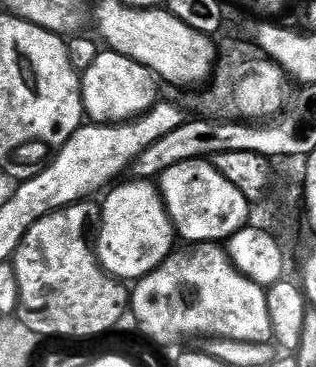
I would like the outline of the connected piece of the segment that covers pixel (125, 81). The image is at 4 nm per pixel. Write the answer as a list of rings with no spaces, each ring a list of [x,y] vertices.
[[[109,48],[96,56],[96,62],[87,71],[80,74],[82,80],[82,103],[85,104],[86,118],[90,122],[127,122],[139,118],[159,101],[157,74],[136,64],[128,56],[120,56]]]

